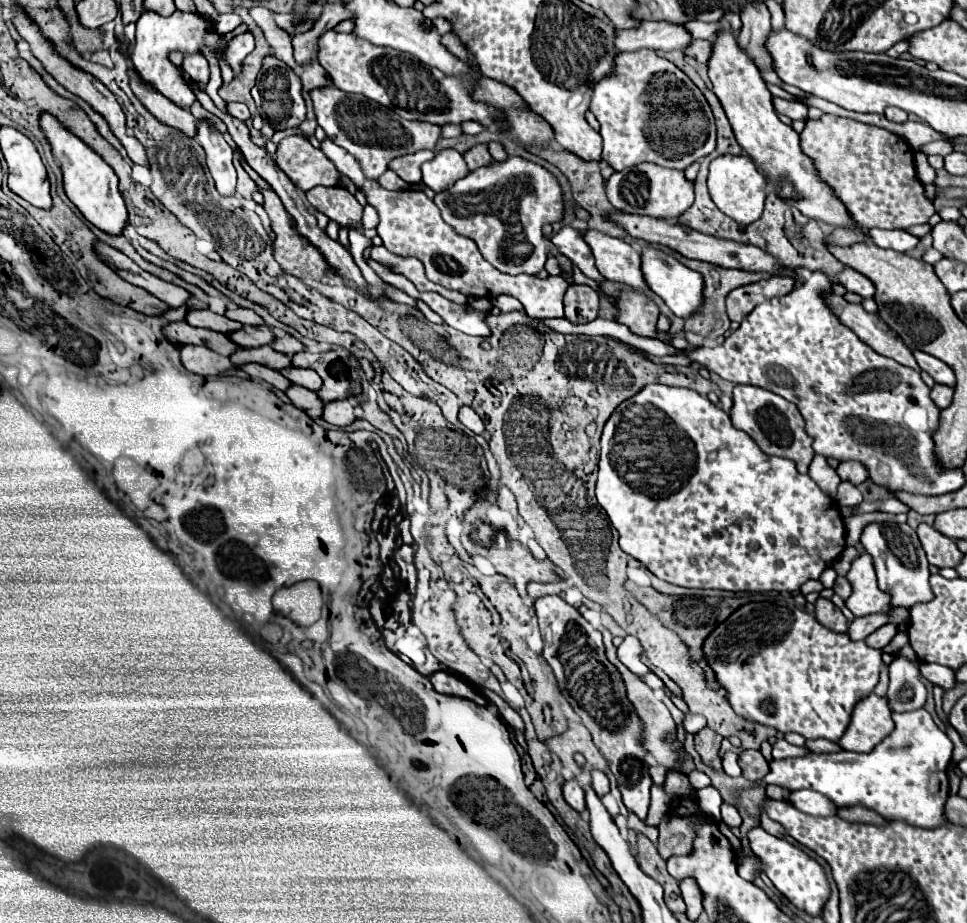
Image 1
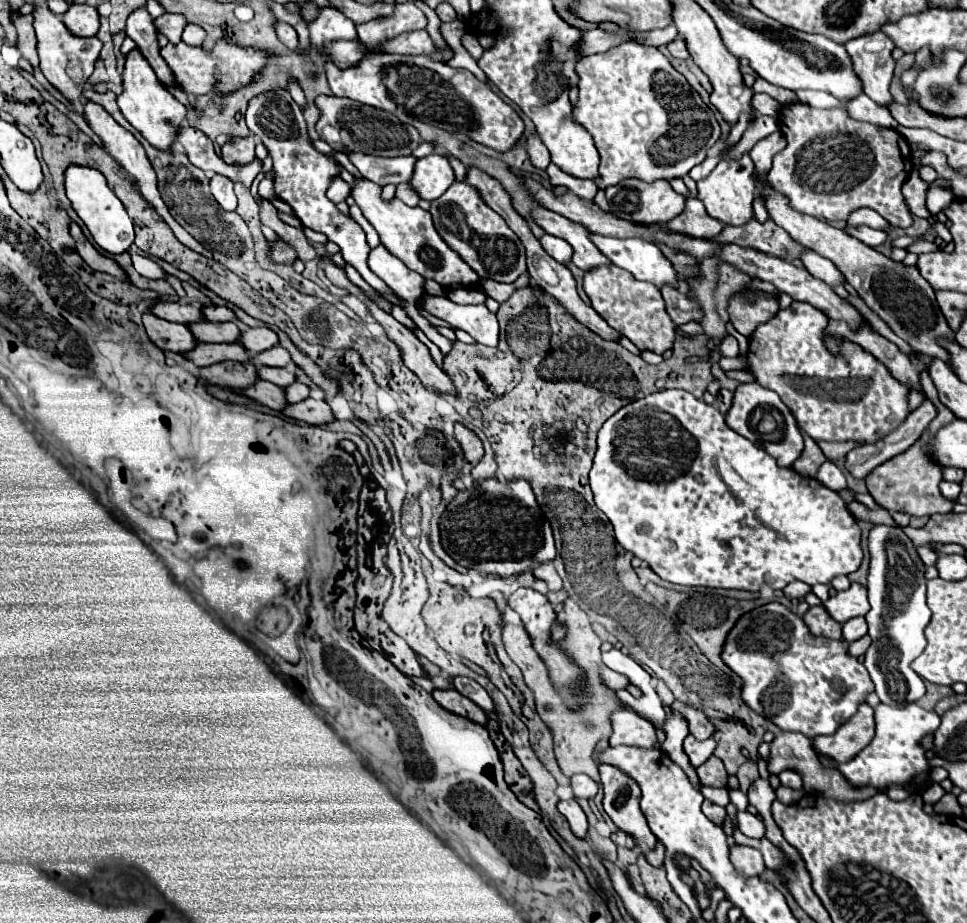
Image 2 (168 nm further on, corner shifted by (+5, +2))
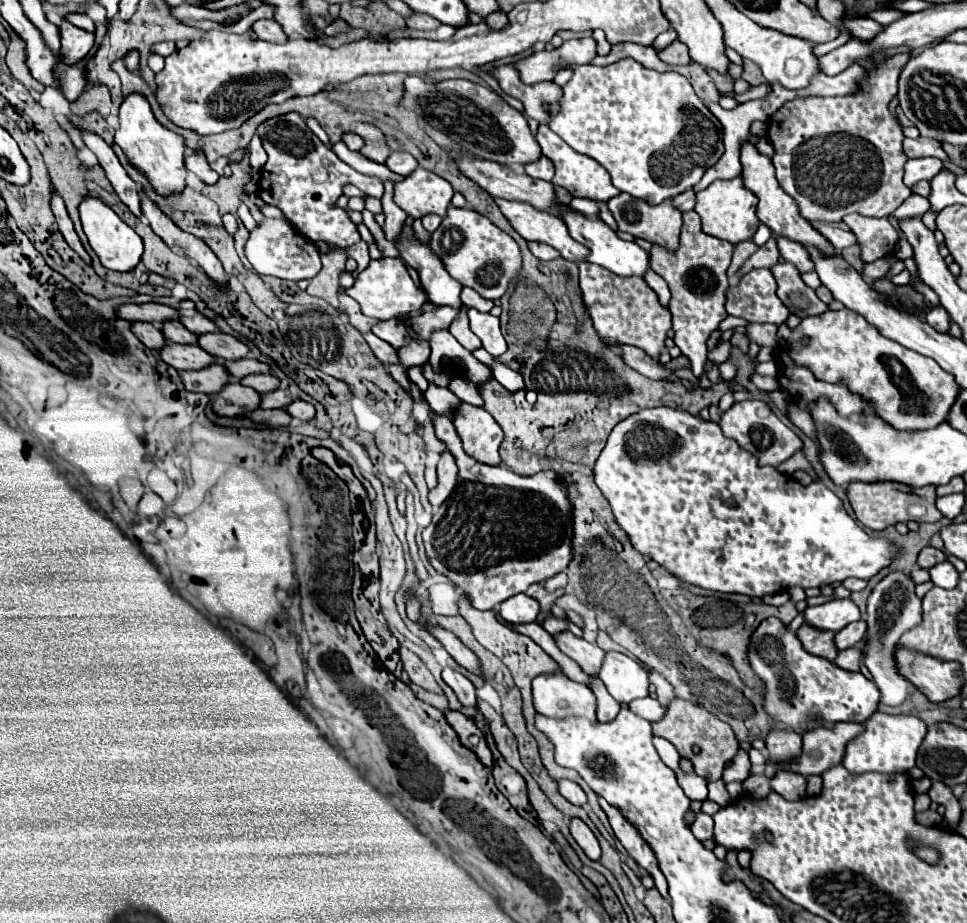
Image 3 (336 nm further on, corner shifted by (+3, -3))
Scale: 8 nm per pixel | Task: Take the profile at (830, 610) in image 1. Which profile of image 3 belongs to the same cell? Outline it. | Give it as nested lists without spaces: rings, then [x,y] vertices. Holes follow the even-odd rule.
[[[803,623],[799,629],[797,629],[797,637],[801,639],[803,647],[813,653],[813,655],[819,655],[819,657],[825,657],[829,661],[835,661],[837,657],[837,647],[835,647],[835,633],[833,631],[821,631],[817,627],[809,627],[807,623]]]

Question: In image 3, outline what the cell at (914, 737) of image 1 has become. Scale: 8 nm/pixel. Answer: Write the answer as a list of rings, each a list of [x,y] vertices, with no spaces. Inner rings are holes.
[[[875,711],[865,721],[865,733],[853,739],[847,745],[843,765],[849,773],[861,775],[861,773],[907,773],[911,767],[915,767],[915,757],[921,741],[927,735],[927,725],[915,715],[887,715],[881,711]]]

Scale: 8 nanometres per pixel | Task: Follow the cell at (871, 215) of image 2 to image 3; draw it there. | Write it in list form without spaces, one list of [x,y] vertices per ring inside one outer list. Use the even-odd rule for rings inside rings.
[[[853,213],[853,215],[847,215],[843,221],[857,235],[859,245],[861,245],[863,261],[871,263],[871,261],[875,261],[883,255],[893,253],[899,235],[891,227],[887,217],[875,219],[875,217],[861,217],[861,215]]]

